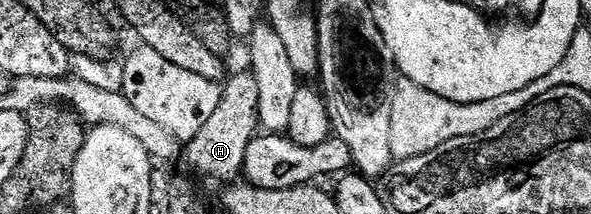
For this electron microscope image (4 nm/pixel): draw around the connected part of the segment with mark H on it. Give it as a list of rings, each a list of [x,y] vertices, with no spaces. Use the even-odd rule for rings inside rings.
[[[250,70],[238,72],[221,85],[222,97],[217,109],[212,113],[204,128],[185,145],[186,160],[198,172],[211,176],[219,182],[234,182],[243,175],[244,154],[248,144],[259,135],[260,123],[257,106],[259,105],[259,87],[254,73]]]

